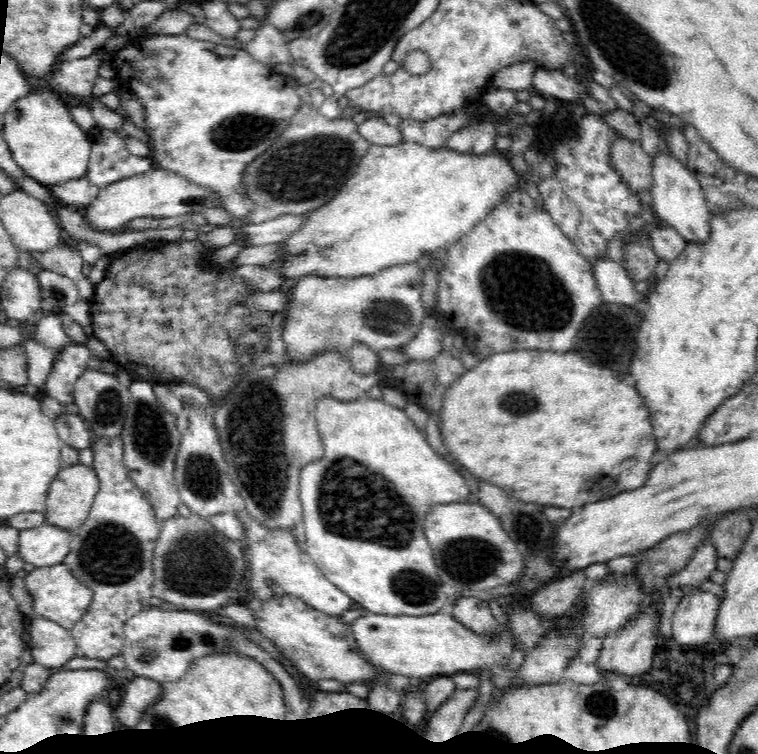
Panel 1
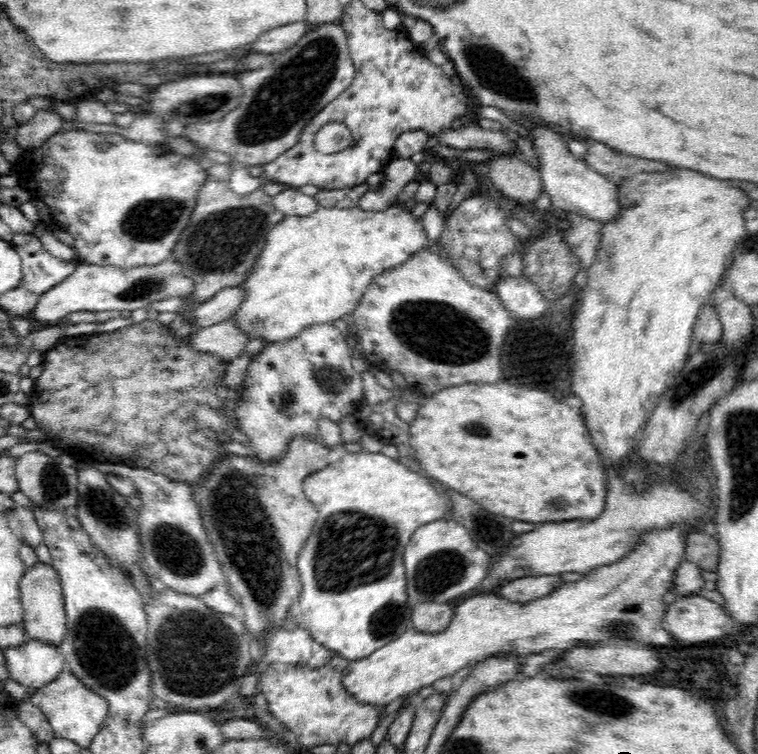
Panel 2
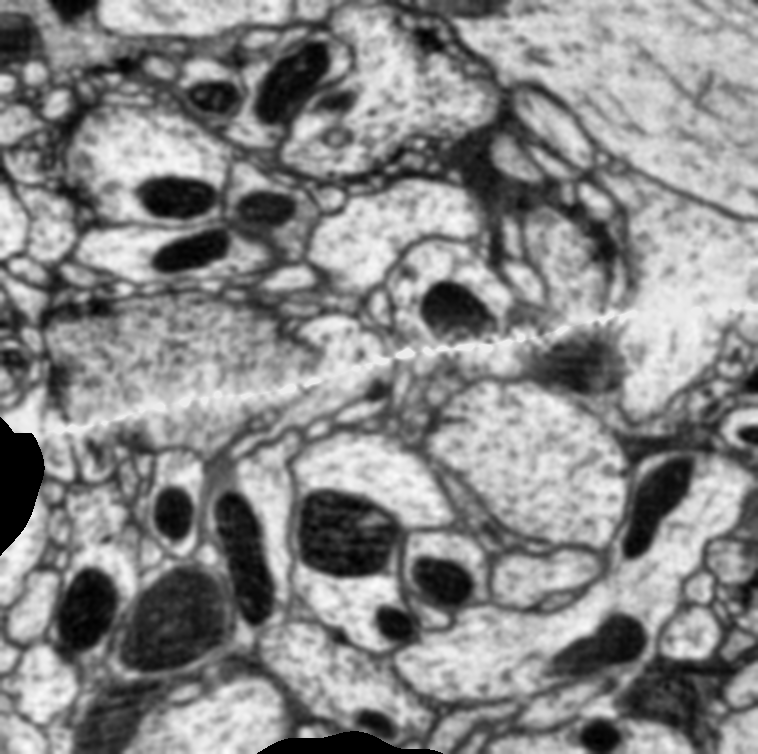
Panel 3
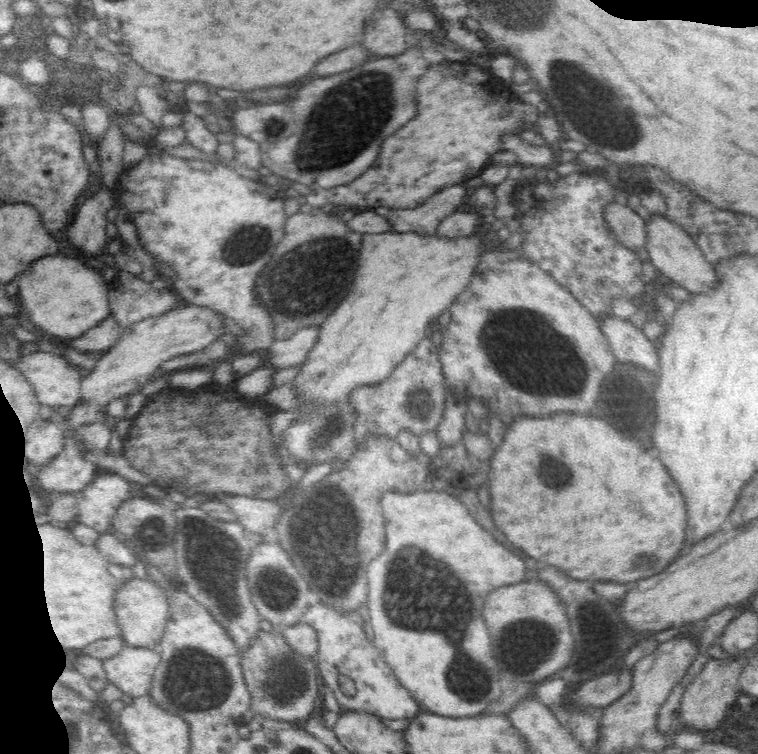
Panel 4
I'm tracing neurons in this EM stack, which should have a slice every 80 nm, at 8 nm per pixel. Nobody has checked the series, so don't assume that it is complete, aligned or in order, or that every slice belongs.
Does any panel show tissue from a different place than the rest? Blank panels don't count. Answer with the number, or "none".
none

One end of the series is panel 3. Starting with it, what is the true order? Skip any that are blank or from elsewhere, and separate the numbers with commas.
3, 2, 1, 4

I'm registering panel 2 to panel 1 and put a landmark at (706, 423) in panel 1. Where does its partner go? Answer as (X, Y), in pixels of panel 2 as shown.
(642, 449)

